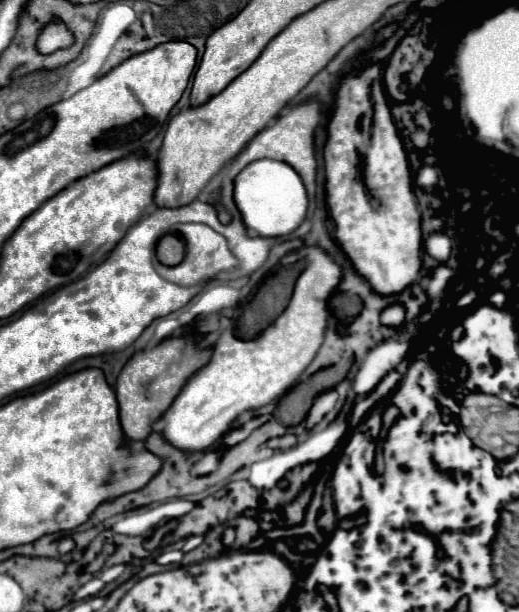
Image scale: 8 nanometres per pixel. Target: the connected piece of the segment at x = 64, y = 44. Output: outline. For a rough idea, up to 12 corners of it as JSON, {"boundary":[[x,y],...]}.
{"boundary":[[61,20],[41,28],[35,48],[53,54],[69,48],[75,36]]}

